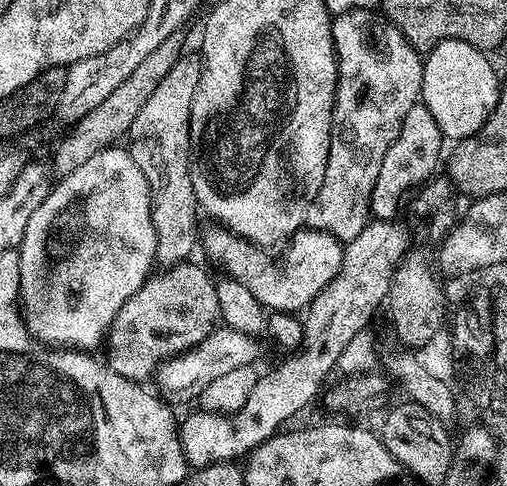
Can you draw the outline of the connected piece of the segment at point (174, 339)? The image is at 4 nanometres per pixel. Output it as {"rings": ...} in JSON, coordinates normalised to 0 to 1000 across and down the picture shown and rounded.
{"rings":[[[383,539],[349,541],[343,549],[321,556],[321,566],[306,564],[241,630],[229,660],[217,671],[215,689],[205,700],[205,724],[209,722],[211,730],[207,737],[217,757],[237,767],[237,776],[296,784],[288,780],[300,778],[302,772],[306,778],[308,765],[321,749],[345,730],[361,730],[363,724],[389,714],[391,706],[410,695],[432,671],[438,638],[430,603],[422,593],[424,568],[414,568],[394,543]]]}

